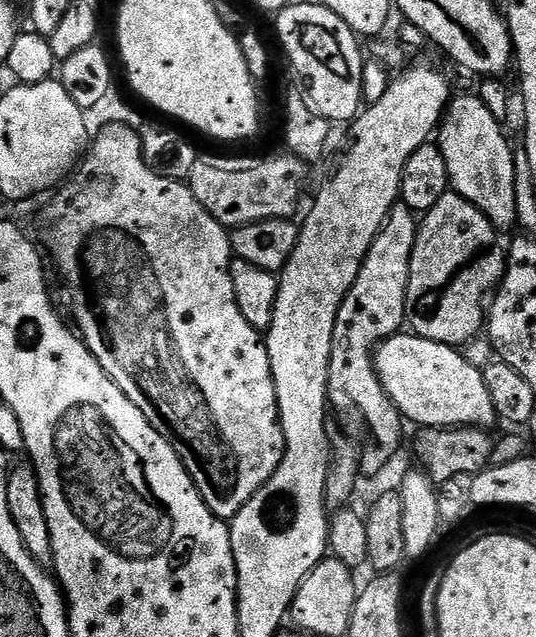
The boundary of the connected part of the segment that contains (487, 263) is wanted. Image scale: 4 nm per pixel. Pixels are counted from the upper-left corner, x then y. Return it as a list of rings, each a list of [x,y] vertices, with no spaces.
[[[453,190],[444,193],[438,206],[423,213],[416,230],[416,247],[410,258],[404,311],[407,327],[415,335],[459,349],[485,331],[486,301],[500,287],[506,267],[506,248],[503,243],[500,245],[500,238],[501,233],[491,224],[490,218]]]

